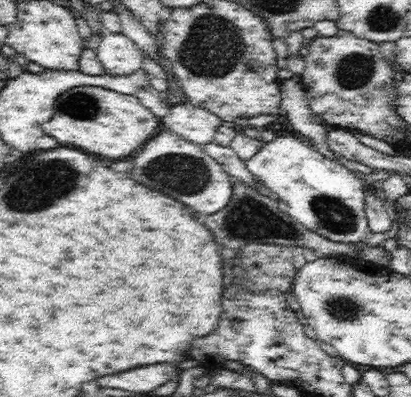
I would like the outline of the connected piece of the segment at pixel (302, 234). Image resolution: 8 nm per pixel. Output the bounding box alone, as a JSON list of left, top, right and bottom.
[201,181,390,267]

